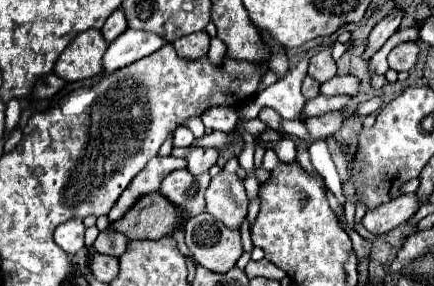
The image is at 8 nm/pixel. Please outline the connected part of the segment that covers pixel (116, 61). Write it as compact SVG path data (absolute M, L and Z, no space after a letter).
M127 29L113 43L109 43L103 55L103 73L115 73L117 69L147 57L149 53L161 49L163 45L165 41L159 35Z

